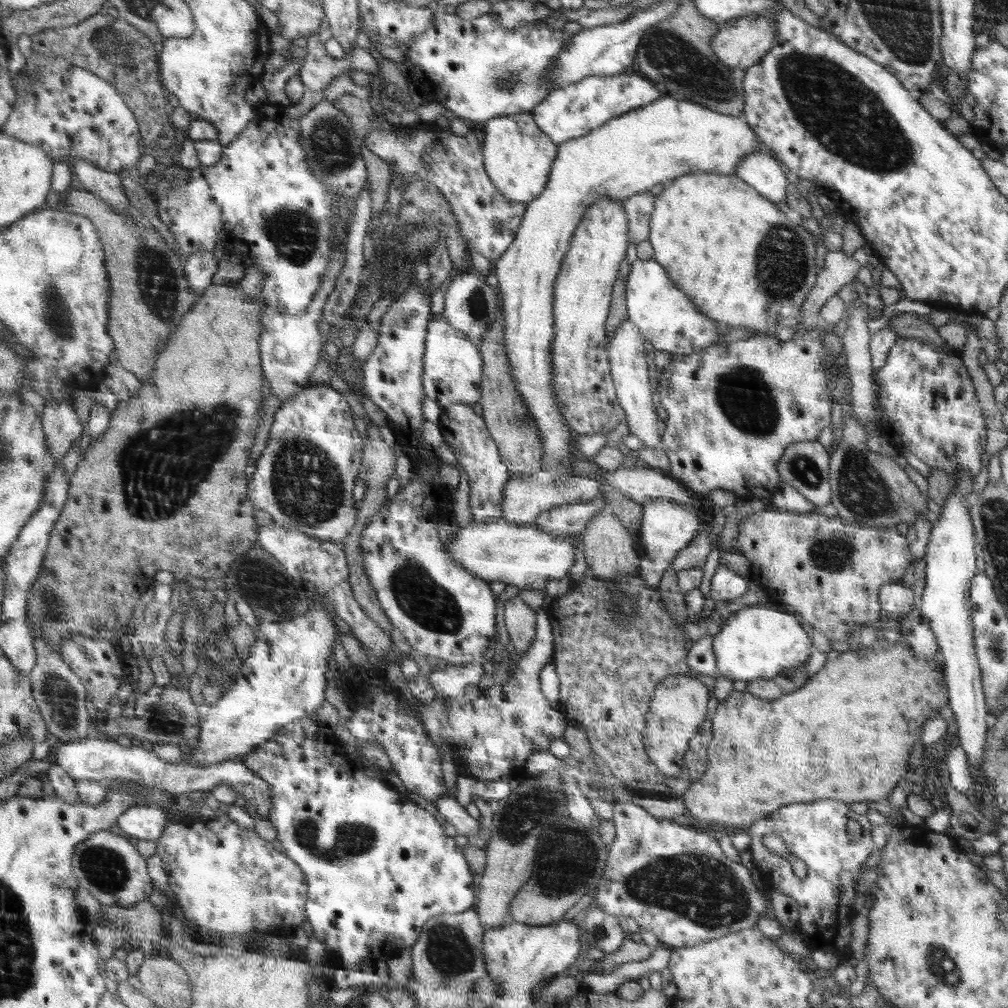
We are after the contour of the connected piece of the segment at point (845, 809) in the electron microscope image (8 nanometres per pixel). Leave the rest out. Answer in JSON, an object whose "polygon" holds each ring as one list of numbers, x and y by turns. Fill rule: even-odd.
{"polygon":[[824,799,811,803,792,803,779,808,768,817,757,821,745,829,750,836,749,851,754,859,755,870,764,879,769,888,776,888,782,894,792,897,798,903,798,933,806,941,812,952,832,952,840,961,848,961,851,956,850,941,854,910,846,910,854,906,856,886,860,882,860,866,874,852,872,842,872,826,866,815,856,814,851,805,841,800],[848,822,858,822,862,835,858,840,851,840,846,833],[778,833,782,836,786,849,792,856,802,859,806,865,807,875,800,879,792,872,790,860,772,854,766,846,762,846,762,836]]}

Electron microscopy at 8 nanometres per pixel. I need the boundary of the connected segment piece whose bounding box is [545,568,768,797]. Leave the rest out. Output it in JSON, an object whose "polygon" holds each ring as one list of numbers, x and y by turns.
{"polygon":[[588,568,585,570,584,578,571,582,571,587,566,594,555,597,549,606,545,606,554,643,552,663,559,678,558,710,564,715,568,727,586,731,589,750,605,762,612,778,622,782,634,796,682,796,688,790,688,786,696,782,698,774,686,770,685,764,682,767,684,778,680,776,668,778,649,760,644,746,644,730,646,730,646,714,648,714,646,704,650,704,658,683,671,674,698,676,712,692,714,675,694,673,687,664,687,650,684,647,686,638,700,640,705,634,712,636,718,634,727,618,743,608,760,604,766,596,768,594,762,589,762,583,750,581,746,594,729,600,729,603,716,605,708,617,699,617,701,612,693,615,693,618,688,618,684,627,680,627,660,598,660,592,652,587,648,588,648,584,640,576,626,575,613,583,607,583,594,577,593,572]]}

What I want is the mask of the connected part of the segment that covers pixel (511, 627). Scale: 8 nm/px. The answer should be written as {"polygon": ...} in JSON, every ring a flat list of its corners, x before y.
{"polygon":[[516,596,507,600,504,605,504,622,520,656,527,653,535,637,535,610]]}

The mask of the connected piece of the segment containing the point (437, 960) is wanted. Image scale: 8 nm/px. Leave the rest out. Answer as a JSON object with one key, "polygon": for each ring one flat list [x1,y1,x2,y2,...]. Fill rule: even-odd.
{"polygon":[[475,909,456,914,433,916,424,925,420,937,411,947,411,961,414,978,429,986,439,988,451,974,462,976,462,982,468,989,473,989,478,980,487,976,485,956,482,952,482,935,484,929,480,924]]}

